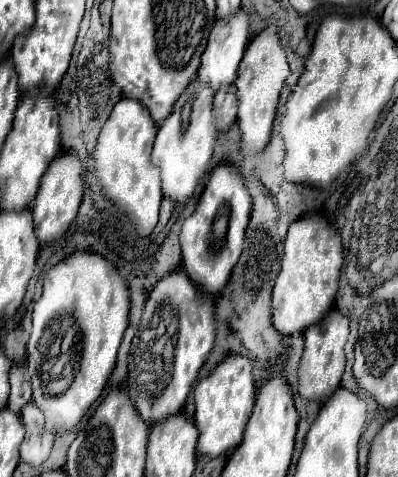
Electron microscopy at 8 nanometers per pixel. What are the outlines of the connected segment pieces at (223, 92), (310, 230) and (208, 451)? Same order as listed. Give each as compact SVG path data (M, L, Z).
M236 87L220 89L214 97L214 121L218 131L228 131L230 125L236 121Z
M306 215L288 227L282 269L272 293L276 331L282 335L302 333L334 307L342 259L340 233L322 215Z
M228 355L206 379L196 385L196 427L198 427L198 453L220 457L232 453L242 437L250 413L254 409L256 385L252 377L252 361L242 355Z

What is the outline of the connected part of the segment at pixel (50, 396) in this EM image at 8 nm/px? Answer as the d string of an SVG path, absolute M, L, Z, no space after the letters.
M76 251L46 273L44 293L34 305L32 335L26 347L26 371L34 383L32 401L46 417L46 429L70 431L102 395L116 365L116 353L128 327L130 297L122 275L96 253Z

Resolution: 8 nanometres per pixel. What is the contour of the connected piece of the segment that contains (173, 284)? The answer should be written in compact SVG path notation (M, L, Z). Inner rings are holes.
M170 273L164 279L158 281L158 285L152 289L142 319L138 327L138 339L134 341L128 357L128 395L138 411L140 417L148 423L162 421L170 415L176 415L182 411L186 397L198 377L200 367L204 365L212 345L214 345L214 335L216 335L216 321L214 321L214 303L206 293L200 293L196 285L192 285L192 279L182 273Z

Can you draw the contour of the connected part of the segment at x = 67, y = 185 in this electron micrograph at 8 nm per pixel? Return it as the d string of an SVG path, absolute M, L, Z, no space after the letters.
M64 153L64 155L58 155L52 165L48 167L48 171L44 173L42 177L42 183L40 183L40 191L34 199L34 207L32 207L32 213L34 213L34 231L36 231L36 237L40 241L40 245L46 245L46 243L52 243L54 239L62 237L70 223L76 219L78 215L78 207L82 203L82 175L80 175L80 161L74 153Z

